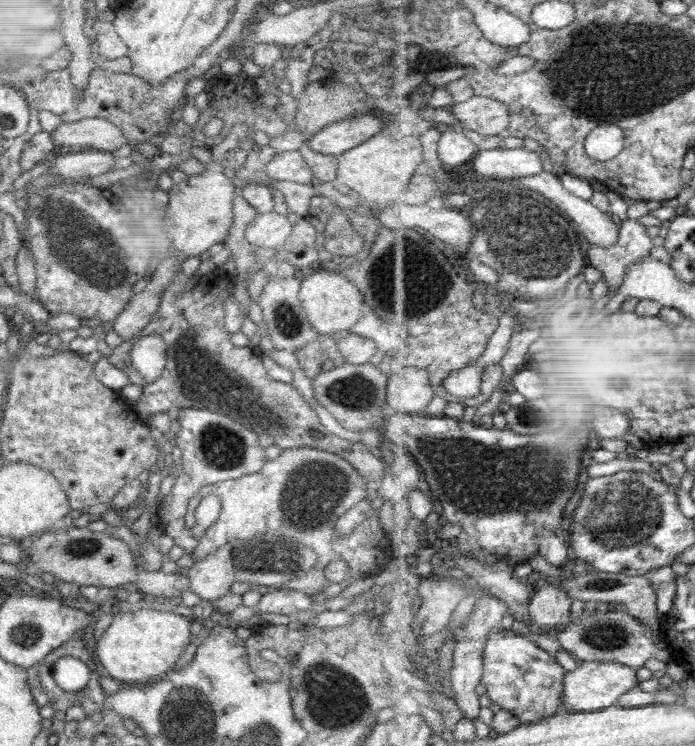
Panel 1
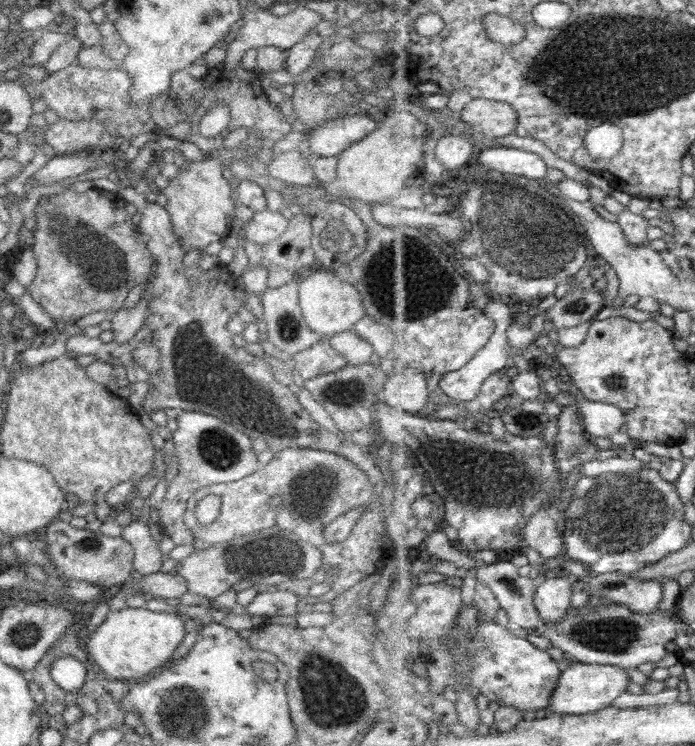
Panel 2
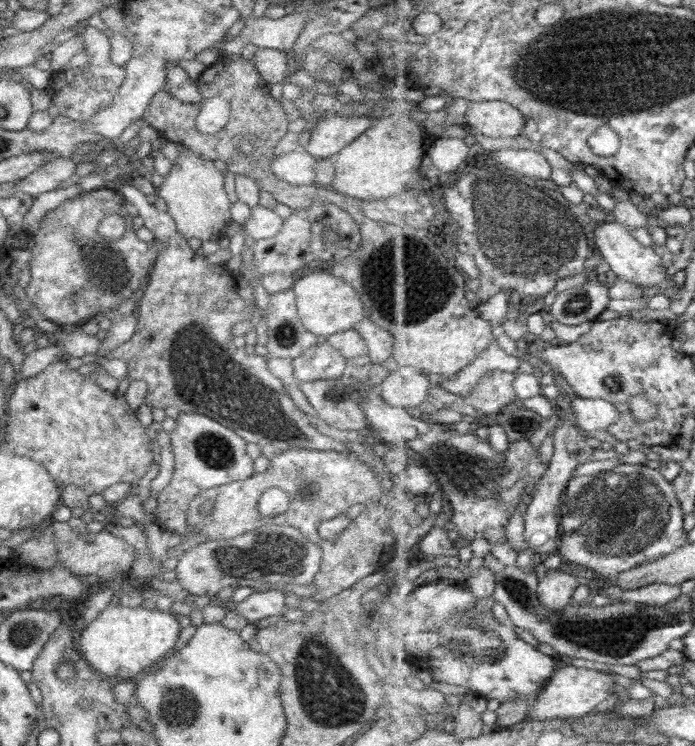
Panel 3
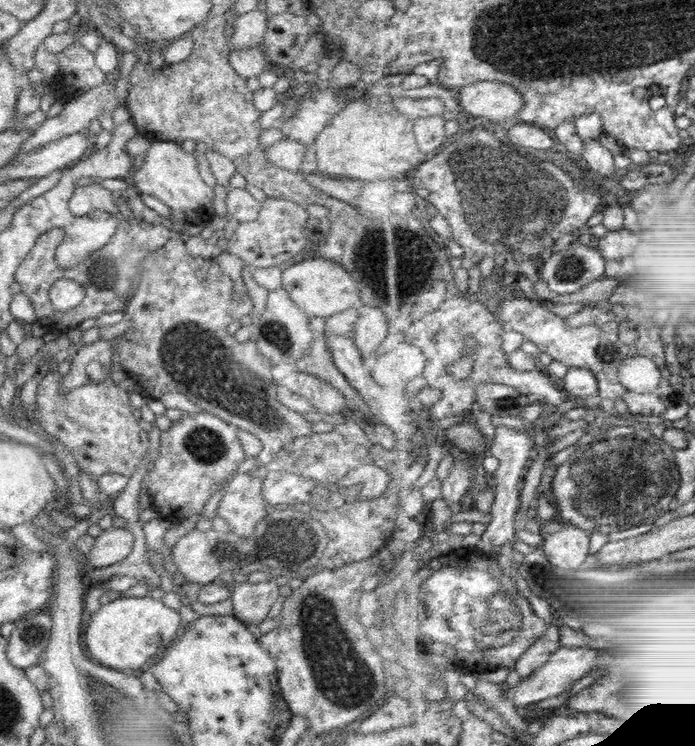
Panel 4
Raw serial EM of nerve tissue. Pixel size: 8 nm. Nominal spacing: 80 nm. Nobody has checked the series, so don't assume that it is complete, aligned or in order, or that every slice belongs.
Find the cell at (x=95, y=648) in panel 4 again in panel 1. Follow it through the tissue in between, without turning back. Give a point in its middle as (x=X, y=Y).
(x=142, y=647)

